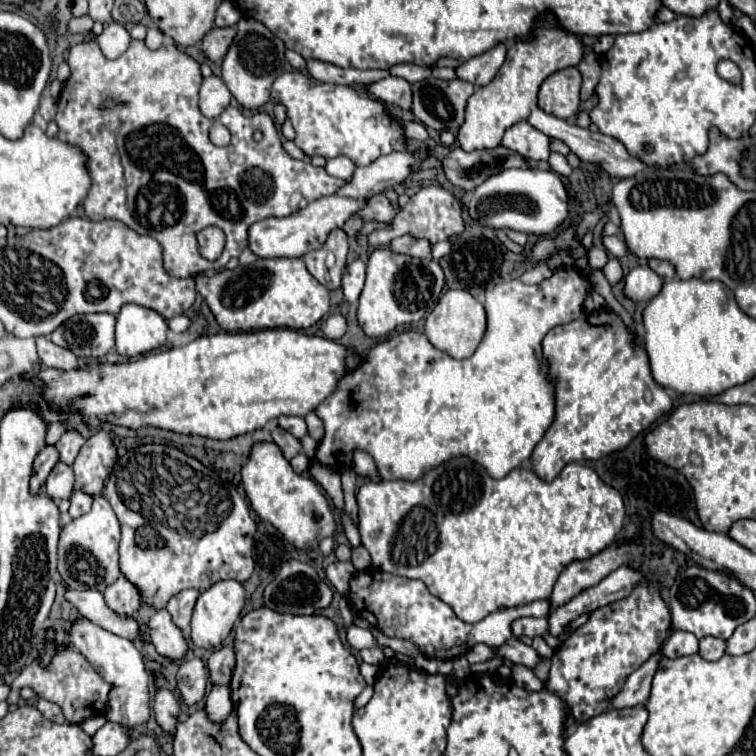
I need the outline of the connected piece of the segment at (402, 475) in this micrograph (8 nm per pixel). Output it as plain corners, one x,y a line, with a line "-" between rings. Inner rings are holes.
559,268
551,278
535,286
509,280
487,290
487,332
473,356
465,360
455,360
437,350
423,332
415,330
379,342
361,358
355,370
341,378
339,386
351,388
331,394
317,406
315,414
325,424
325,436
317,446
315,458
341,474
353,466
353,452
363,450
375,460
383,480
413,482
451,458
467,456
481,464
491,478
507,476
531,456
533,446
543,438
549,422
553,422
553,394
549,394
549,382
545,382
541,338
553,326
581,318
583,300
589,290
589,278
577,268

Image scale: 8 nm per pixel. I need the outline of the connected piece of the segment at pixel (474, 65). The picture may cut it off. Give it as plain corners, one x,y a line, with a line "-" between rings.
499,44
479,56
473,56
457,68
457,78
471,82
477,88
489,84
493,80
493,76
497,74
497,70
501,68
505,54
507,54
507,48
503,44

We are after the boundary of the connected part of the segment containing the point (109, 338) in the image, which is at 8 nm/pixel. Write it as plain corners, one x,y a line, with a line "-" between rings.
77,314
51,334
51,342
61,348
69,348
79,358
103,358
113,348
113,326
113,314

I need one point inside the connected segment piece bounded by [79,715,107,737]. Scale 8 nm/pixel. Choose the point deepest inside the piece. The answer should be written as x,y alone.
91,725

